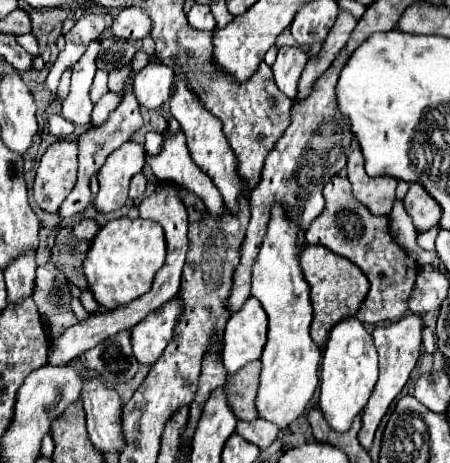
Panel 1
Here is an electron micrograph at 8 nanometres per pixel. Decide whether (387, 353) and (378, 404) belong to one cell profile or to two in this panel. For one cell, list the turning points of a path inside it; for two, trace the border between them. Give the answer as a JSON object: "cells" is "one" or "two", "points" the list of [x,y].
{"cells":"one","points":[[390,379]]}

